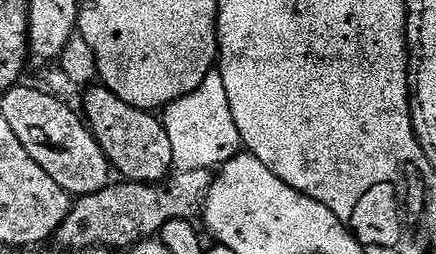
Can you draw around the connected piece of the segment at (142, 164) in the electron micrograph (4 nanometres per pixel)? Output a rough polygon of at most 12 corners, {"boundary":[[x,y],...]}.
{"boundary":[[87,86],[80,111],[111,168],[161,183],[174,166],[157,114]]}

